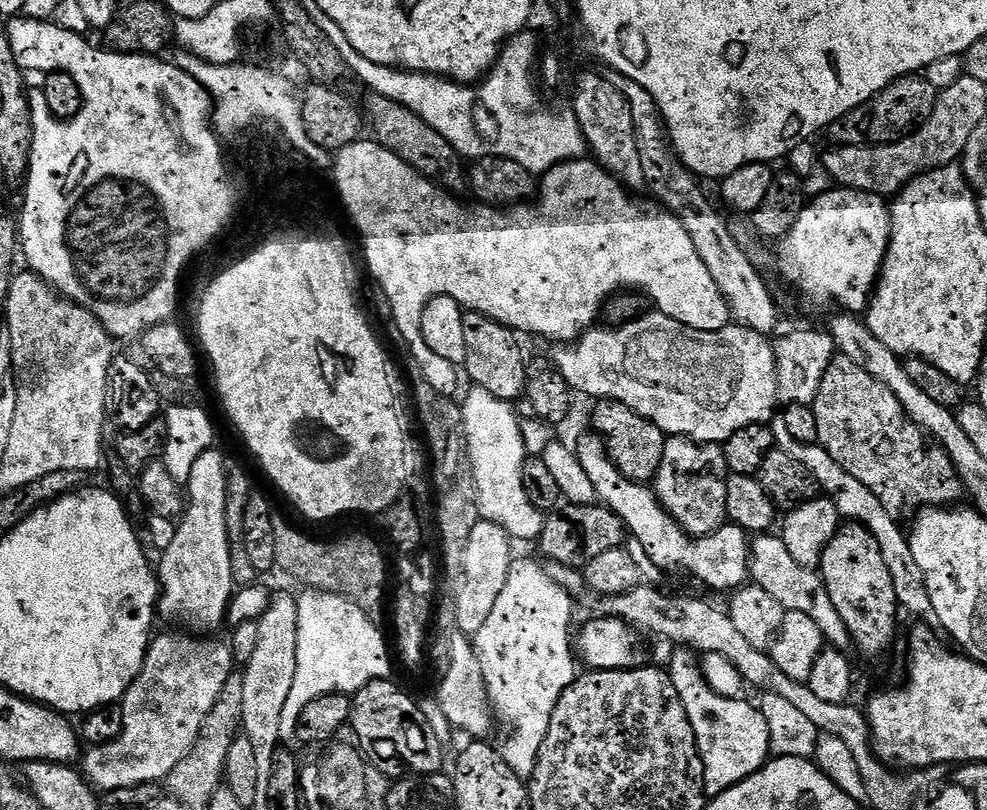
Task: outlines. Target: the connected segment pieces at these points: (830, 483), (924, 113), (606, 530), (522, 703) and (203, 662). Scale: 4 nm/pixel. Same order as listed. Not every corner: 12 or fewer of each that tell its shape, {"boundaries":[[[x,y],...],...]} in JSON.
{"boundaries":[[[796,444],[841,517],[875,532],[901,605],[930,604],[924,571],[893,513],[819,444]],[[903,76],[832,123],[832,144],[893,144],[932,117],[938,90]],[[603,503],[568,504],[538,546],[583,569],[625,543],[626,525]],[[530,558],[473,646],[495,711],[543,745],[580,675],[573,595]],[[157,635],[124,729],[82,771],[97,789],[167,781],[199,742],[233,647]]]}

